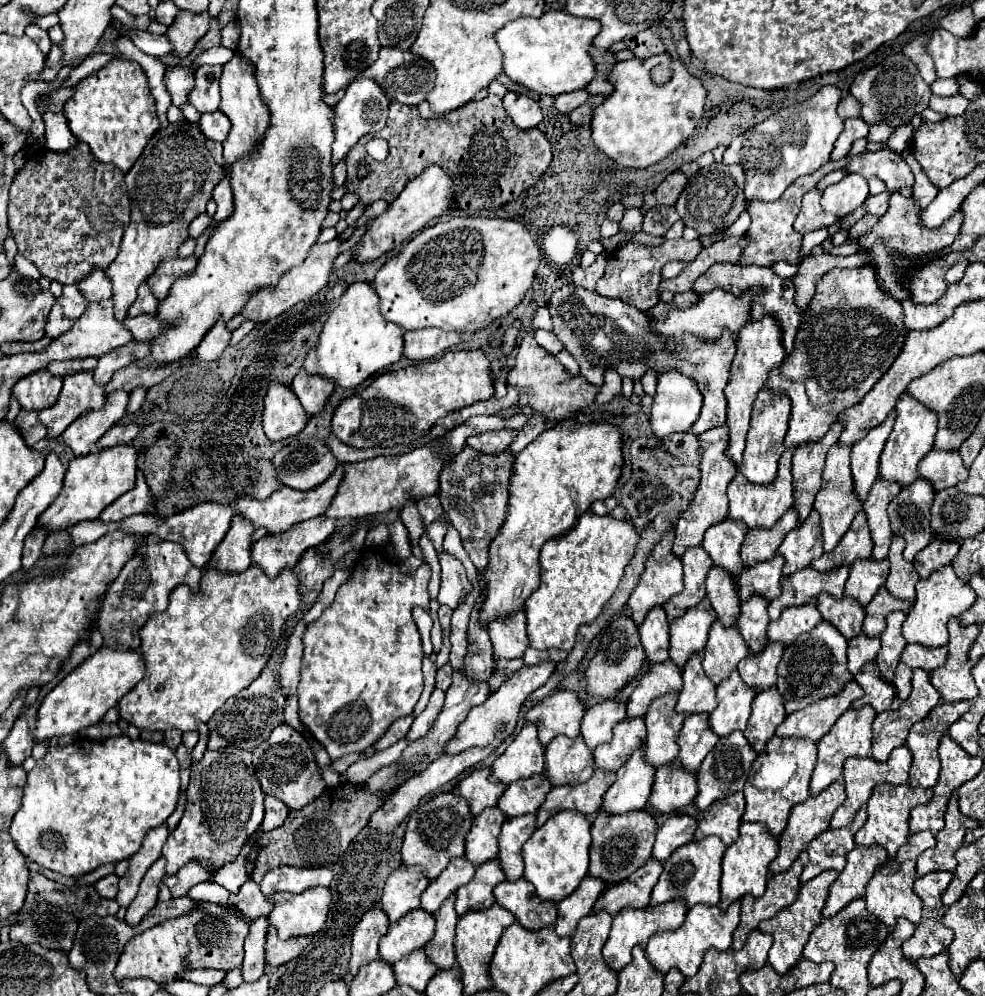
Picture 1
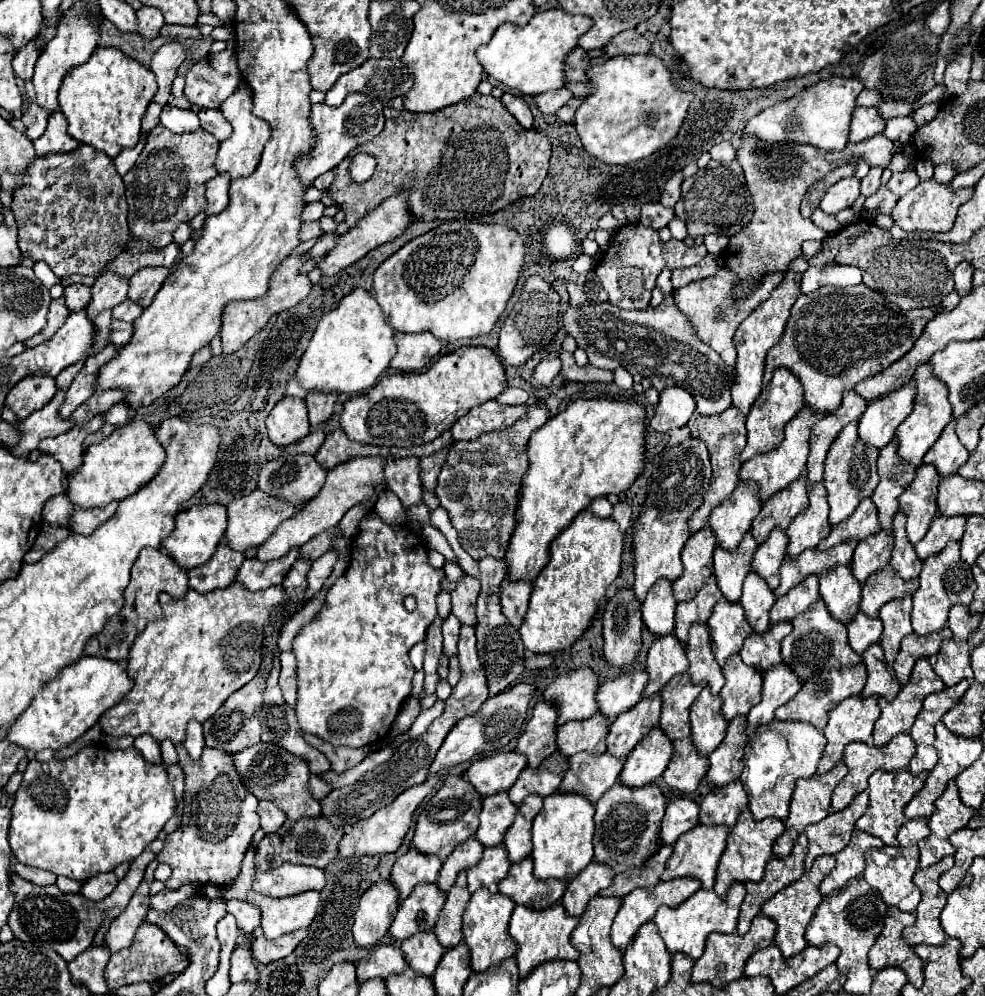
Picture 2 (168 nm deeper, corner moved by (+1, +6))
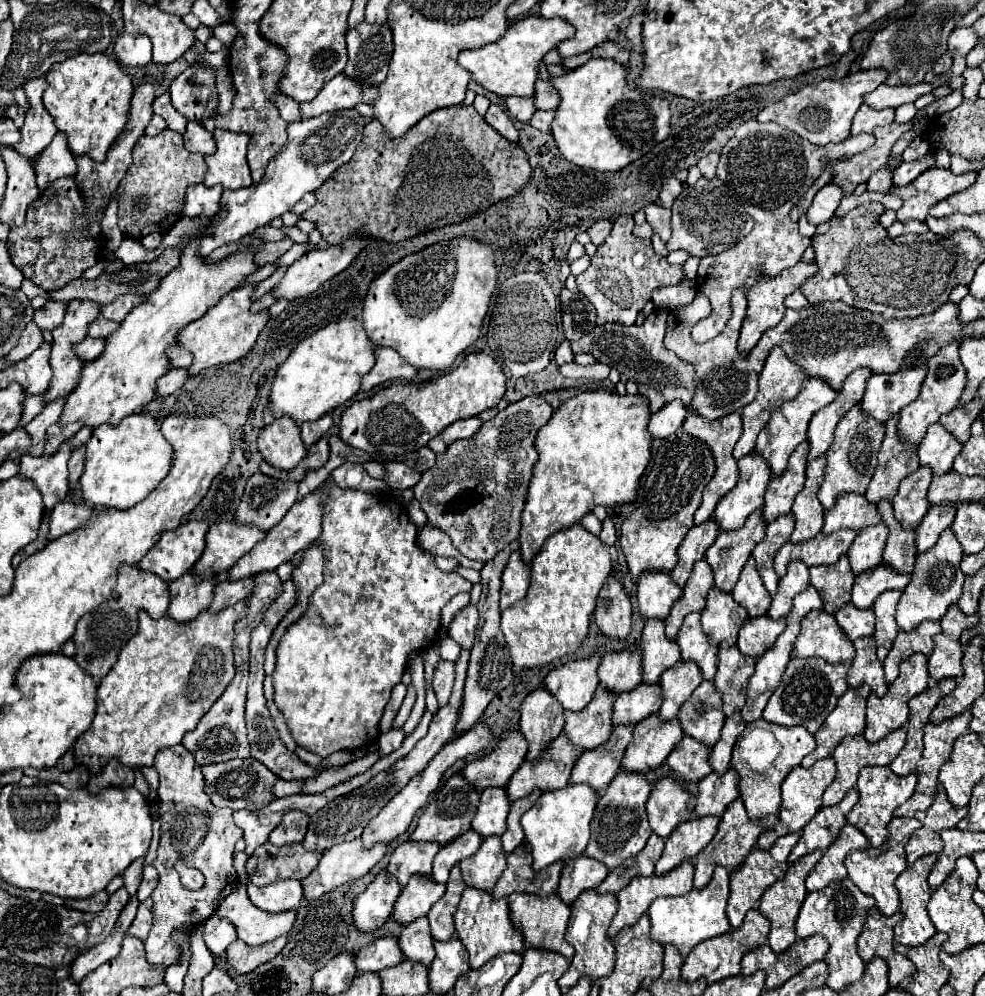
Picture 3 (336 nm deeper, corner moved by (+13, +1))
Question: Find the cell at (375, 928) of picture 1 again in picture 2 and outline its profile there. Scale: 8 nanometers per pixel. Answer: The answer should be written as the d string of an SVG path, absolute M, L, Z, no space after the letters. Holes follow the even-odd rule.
M389 880L373 884L359 902L355 924L353 924L353 938L359 948L373 948L381 942L387 934L395 914L399 908L399 894Z

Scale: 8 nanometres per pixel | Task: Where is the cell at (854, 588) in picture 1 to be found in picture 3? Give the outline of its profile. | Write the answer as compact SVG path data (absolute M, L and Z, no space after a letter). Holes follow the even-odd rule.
M883 523L865 527L859 531L851 549L847 551L851 569L855 571L855 575L867 569L875 569L883 561L883 549L887 543L887 535L889 535L889 529Z

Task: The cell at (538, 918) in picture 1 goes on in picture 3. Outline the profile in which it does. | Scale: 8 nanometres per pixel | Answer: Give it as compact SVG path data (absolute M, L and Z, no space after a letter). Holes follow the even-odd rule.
M523 841L513 853L507 855L507 869L499 877L491 895L495 899L501 899L517 891L547 897L557 891L561 869L563 861L555 861L555 865L549 865L547 869L535 873L531 867L531 849L527 847L527 841Z

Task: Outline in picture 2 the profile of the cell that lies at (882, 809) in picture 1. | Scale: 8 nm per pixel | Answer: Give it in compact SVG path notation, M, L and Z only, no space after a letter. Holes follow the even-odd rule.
M901 770L901 772L875 772L869 776L869 808L865 810L865 814L861 816L861 820L855 824L859 830L873 834L877 838L883 840L885 846L897 846L897 832L903 826L905 820L905 804L909 804L909 800L923 788L927 778L927 772L921 772L919 776L913 776L909 770Z

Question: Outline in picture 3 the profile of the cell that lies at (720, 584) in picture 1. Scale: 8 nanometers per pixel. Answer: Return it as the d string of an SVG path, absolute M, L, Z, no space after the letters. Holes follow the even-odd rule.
M757 509L747 517L741 529L719 533L715 543L705 553L705 559L715 575L715 585L719 589L731 591L735 587L751 551L757 543L763 541L765 529L767 521L763 519L763 509Z

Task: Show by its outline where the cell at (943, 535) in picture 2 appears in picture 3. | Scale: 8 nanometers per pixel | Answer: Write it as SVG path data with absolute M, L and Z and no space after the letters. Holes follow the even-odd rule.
M941 503L941 505L931 505L927 515L923 517L921 525L917 527L917 551L923 553L923 551L929 551L943 529L951 527L955 519L955 505L951 503Z

